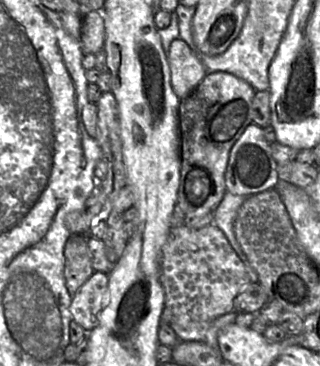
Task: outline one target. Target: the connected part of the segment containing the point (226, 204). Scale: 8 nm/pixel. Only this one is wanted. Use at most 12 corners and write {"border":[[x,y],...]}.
{"border":[[226,192],[213,211],[219,228],[241,259],[251,282],[257,274],[234,234],[234,220],[248,196]]}

